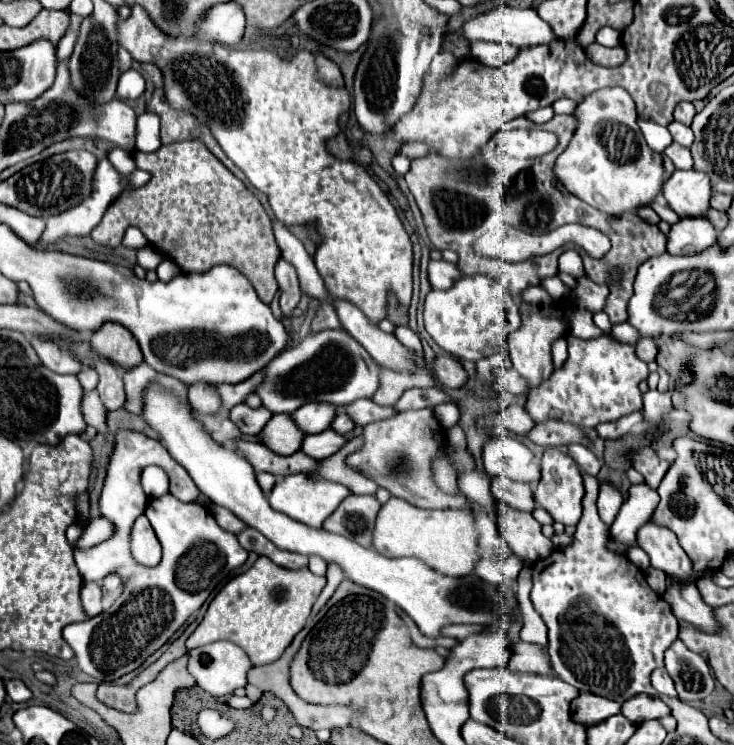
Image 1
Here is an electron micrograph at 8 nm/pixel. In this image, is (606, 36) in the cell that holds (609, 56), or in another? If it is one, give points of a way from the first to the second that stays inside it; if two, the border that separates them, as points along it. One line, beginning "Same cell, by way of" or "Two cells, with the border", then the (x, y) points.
Two cells, with the border (595, 42), (599, 43), (600, 45), (605, 45), (606, 47), (615, 47), (621, 45)

